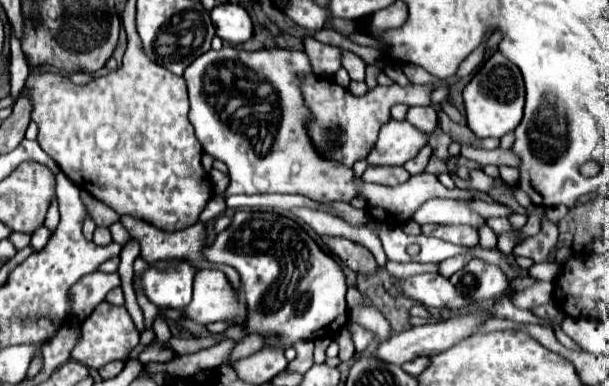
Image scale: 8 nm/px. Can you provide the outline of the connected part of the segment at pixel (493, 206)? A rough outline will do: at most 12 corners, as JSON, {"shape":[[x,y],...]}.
{"shape":[[481,199],[469,201],[469,207],[487,217],[509,217],[513,211],[499,203]]}

